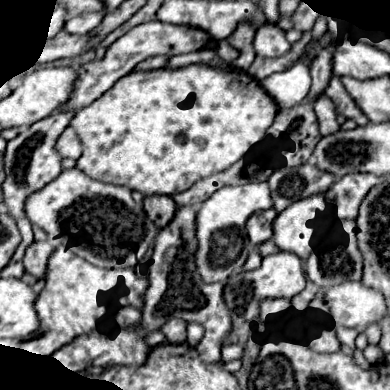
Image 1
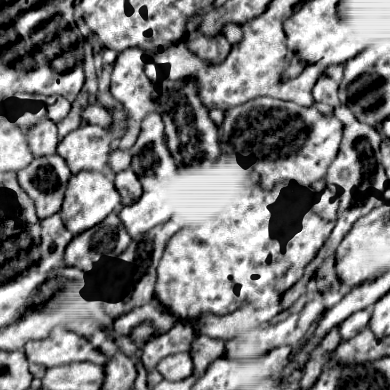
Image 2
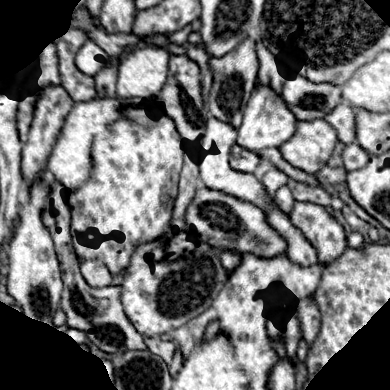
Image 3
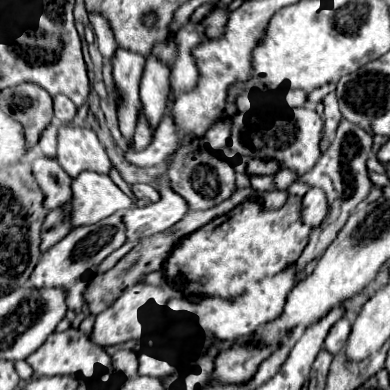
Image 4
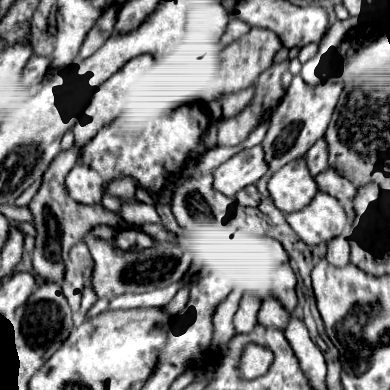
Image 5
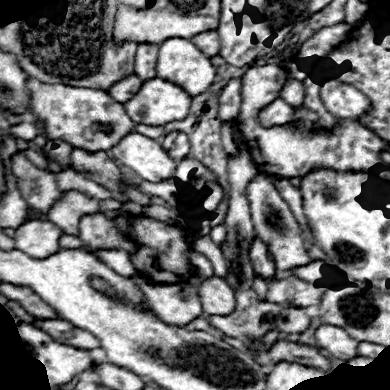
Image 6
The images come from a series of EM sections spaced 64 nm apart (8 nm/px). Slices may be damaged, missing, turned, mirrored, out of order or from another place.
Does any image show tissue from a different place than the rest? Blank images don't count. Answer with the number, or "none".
none

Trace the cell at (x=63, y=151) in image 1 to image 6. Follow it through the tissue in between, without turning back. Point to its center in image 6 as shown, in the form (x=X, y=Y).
(x=216, y=298)

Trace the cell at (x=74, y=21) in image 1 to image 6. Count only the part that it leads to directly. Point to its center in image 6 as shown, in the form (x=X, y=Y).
(x=123, y=382)

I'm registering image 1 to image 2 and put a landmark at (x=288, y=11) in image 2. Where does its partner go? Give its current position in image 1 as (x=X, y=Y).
(x=45, y=336)

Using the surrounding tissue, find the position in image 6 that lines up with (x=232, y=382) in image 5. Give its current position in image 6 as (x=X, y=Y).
(x=365, y=108)

